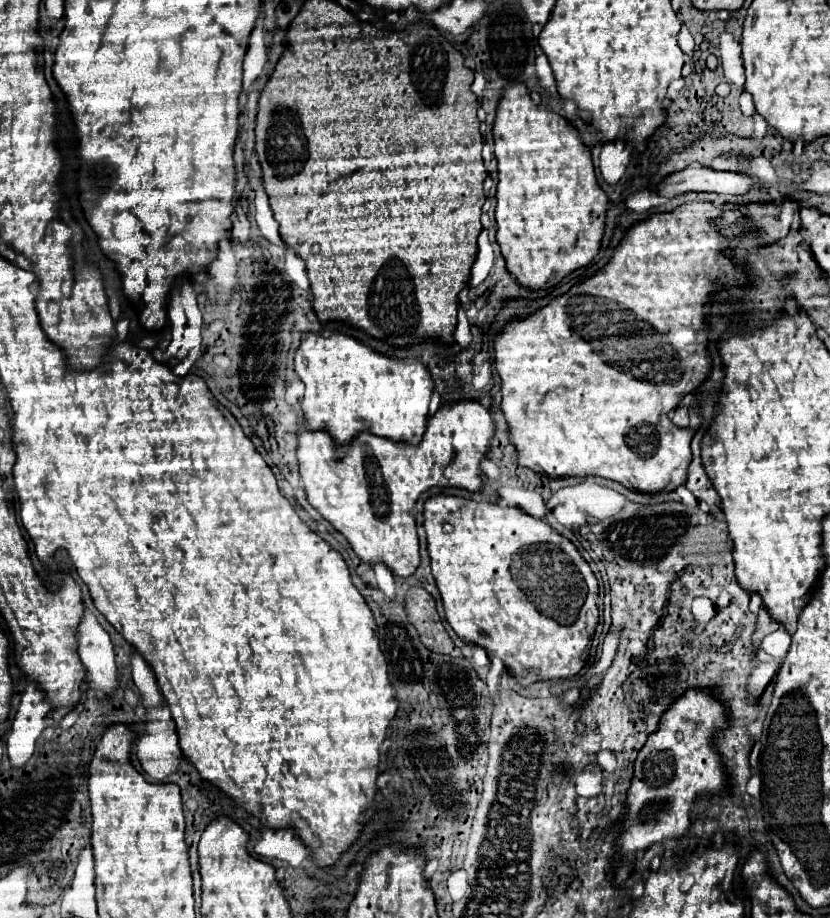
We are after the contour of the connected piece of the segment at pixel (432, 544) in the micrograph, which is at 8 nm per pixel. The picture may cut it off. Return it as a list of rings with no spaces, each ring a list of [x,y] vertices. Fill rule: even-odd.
[[[434,494],[424,502],[424,530],[428,536],[428,554],[432,560],[432,574],[436,578],[436,586],[442,594],[446,620],[450,622],[450,626],[462,640],[466,640],[470,644],[478,644],[478,646],[486,648],[488,652],[496,654],[522,686],[528,686],[536,680],[574,676],[580,672],[580,668],[586,664],[586,660],[590,656],[590,642],[592,642],[592,636],[594,636],[596,624],[598,624],[598,608],[596,608],[598,580],[592,574],[588,562],[580,556],[578,548],[568,538],[558,534],[548,522],[538,520],[538,518],[522,512],[520,508],[500,506],[496,502],[474,502],[468,498],[448,496],[448,494]]]

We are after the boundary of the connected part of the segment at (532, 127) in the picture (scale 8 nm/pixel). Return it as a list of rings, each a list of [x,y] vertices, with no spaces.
[[[524,82],[508,84],[494,118],[494,154],[498,160],[496,188],[496,240],[506,258],[508,272],[526,288],[550,288],[572,270],[586,266],[598,252],[604,234],[608,196],[596,180],[590,148],[584,146],[580,132],[560,114],[534,104]]]

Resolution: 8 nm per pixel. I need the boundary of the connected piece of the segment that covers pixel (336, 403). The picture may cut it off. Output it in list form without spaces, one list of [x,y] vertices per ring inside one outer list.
[[[304,332],[300,346],[294,354],[294,370],[300,380],[306,384],[306,394],[302,398],[302,412],[306,418],[306,426],[310,430],[330,430],[334,442],[344,444],[350,442],[358,432],[368,430],[376,436],[396,438],[410,444],[418,444],[428,418],[428,404],[432,396],[432,376],[420,358],[394,358],[382,352],[376,352],[362,340],[356,340],[348,334],[332,332],[330,336],[322,336],[316,332]]]

